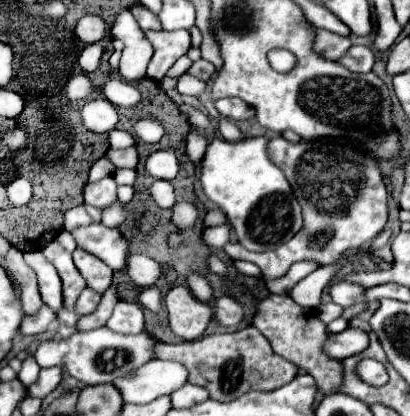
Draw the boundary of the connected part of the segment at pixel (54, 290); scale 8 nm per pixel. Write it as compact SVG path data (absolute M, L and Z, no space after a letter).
M27 252L23 254L25 262L33 268L33 272L37 274L37 282L39 282L39 292L41 292L41 300L51 308L51 310L59 310L63 308L63 294L61 294L61 278L55 272L53 264L47 262L43 258L41 252Z

